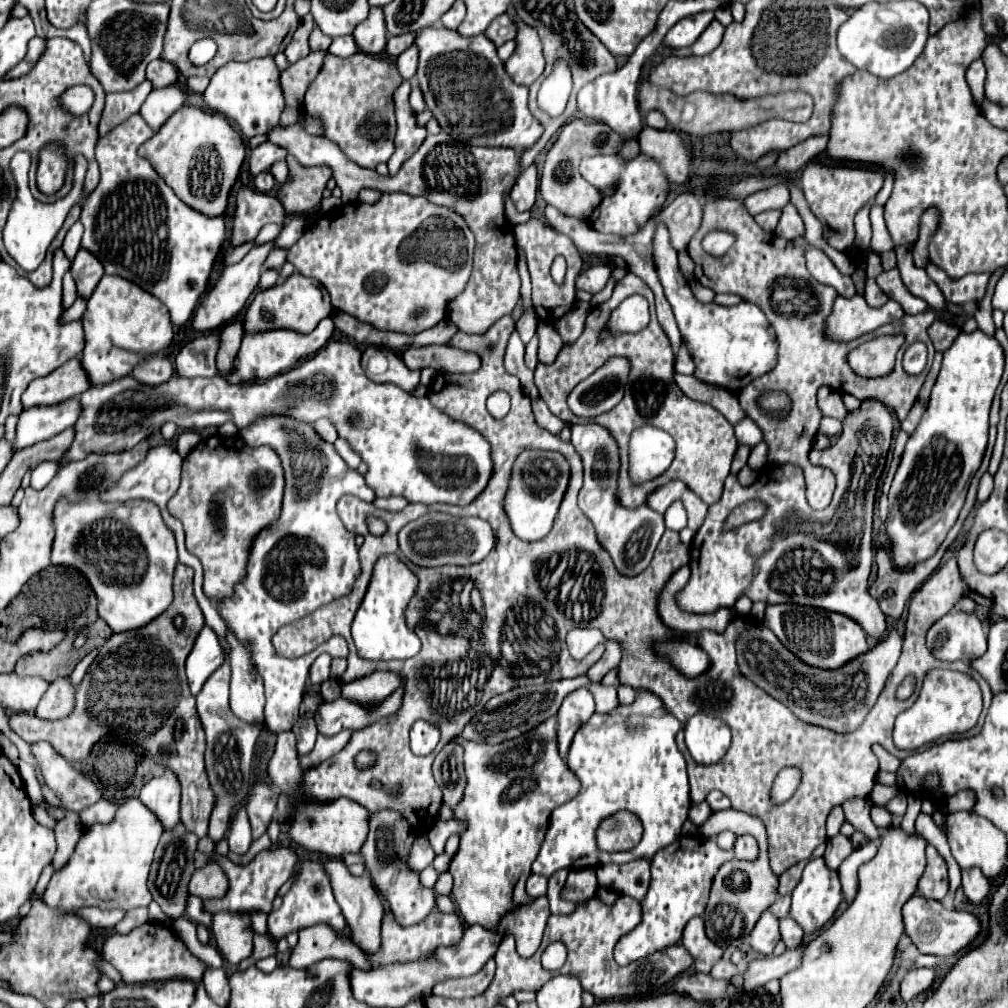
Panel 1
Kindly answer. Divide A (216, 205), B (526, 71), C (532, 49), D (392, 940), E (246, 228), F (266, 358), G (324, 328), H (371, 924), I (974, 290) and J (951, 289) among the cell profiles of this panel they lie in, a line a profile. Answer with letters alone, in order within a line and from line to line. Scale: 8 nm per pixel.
A
B C
D
E
F G
H
I J

